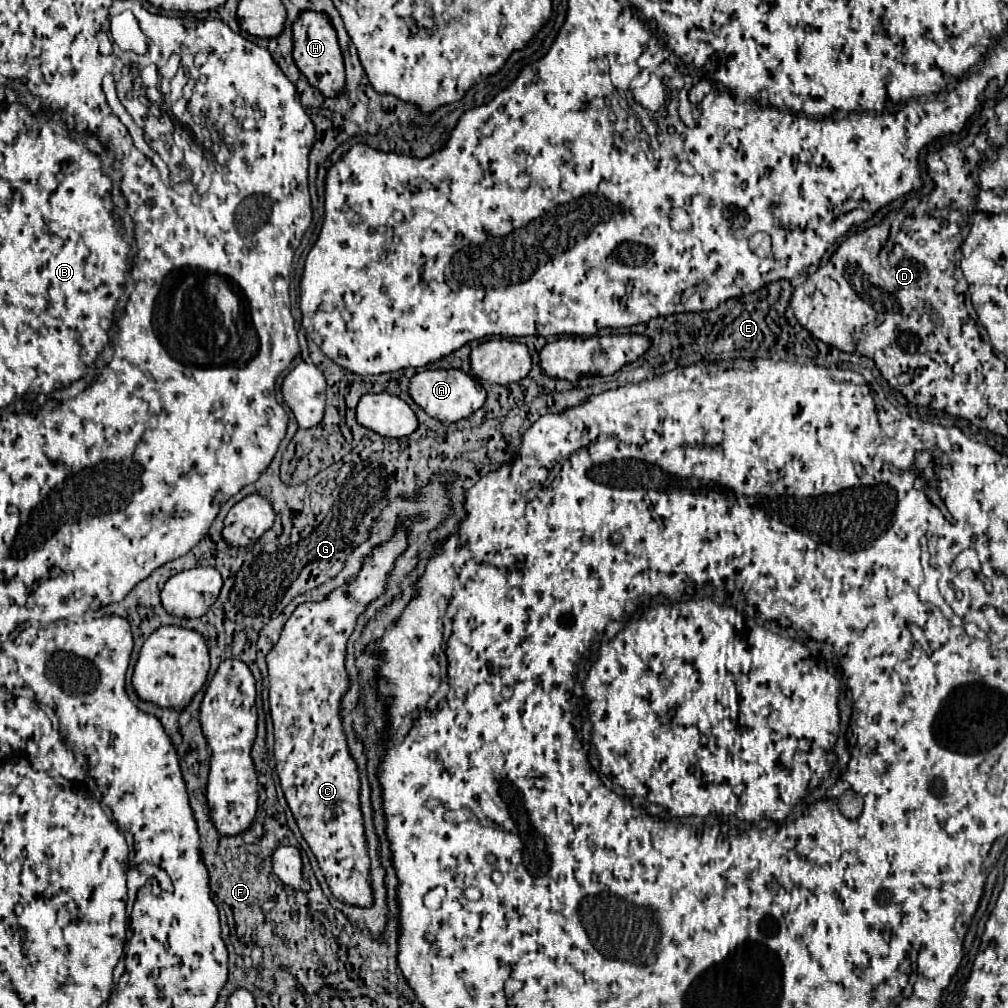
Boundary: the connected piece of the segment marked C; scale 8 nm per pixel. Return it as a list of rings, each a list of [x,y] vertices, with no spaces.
[[[398,528],[394,538],[388,544],[374,548],[372,556],[366,560],[366,564],[358,574],[358,580],[352,586],[332,592],[326,600],[299,605],[290,616],[290,620],[286,622],[278,644],[266,656],[268,674],[270,674],[268,676],[270,678],[268,680],[270,714],[274,720],[274,758],[276,758],[276,770],[280,776],[286,802],[296,818],[302,838],[308,842],[312,854],[316,856],[332,894],[338,900],[354,906],[370,906],[372,890],[368,882],[370,860],[366,852],[366,836],[362,826],[362,812],[358,806],[360,780],[358,780],[356,764],[348,754],[342,722],[338,716],[340,696],[346,692],[346,686],[348,686],[344,652],[346,652],[346,640],[354,628],[358,614],[364,610],[364,606],[370,600],[374,600],[382,592],[384,582],[390,570],[394,568],[394,560],[404,552],[404,548],[406,548],[406,532]]]

